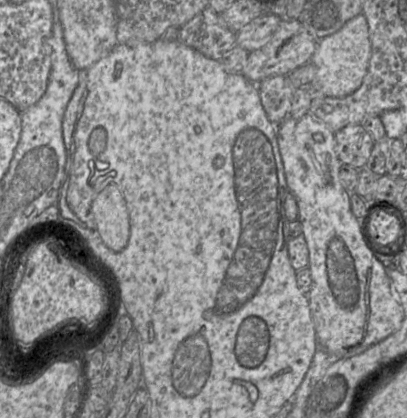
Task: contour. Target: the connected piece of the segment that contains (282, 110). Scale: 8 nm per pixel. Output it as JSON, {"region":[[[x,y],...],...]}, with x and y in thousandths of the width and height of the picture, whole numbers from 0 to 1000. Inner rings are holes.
{"region":[[[668,182],[629,199],[644,254],[658,285],[676,299],[713,278],[717,232],[727,211],[708,182]]]}

